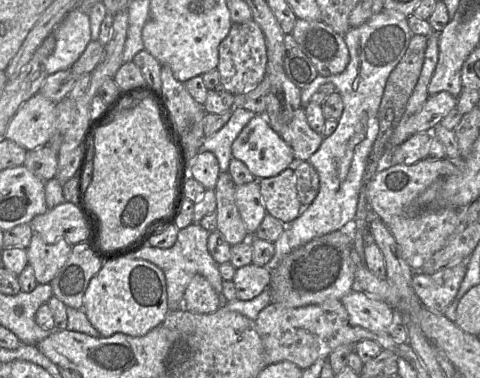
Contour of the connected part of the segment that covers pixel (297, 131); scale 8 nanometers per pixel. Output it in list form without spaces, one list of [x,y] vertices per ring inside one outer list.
[[[303,105],[294,112],[286,130],[278,134],[291,147],[296,162],[307,161],[323,141],[323,136],[309,126]]]

